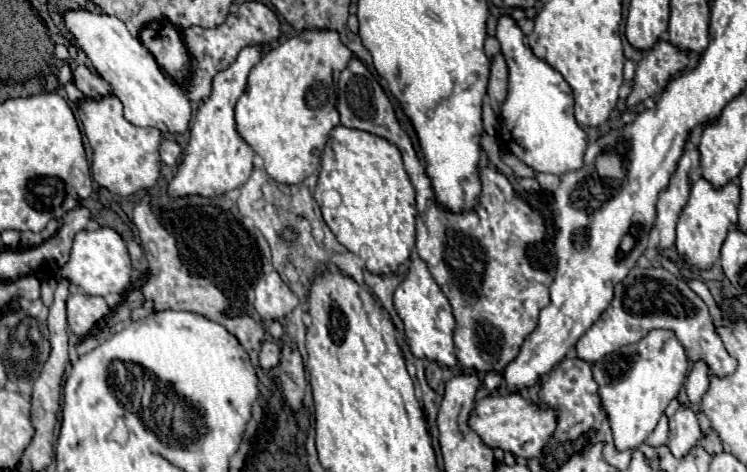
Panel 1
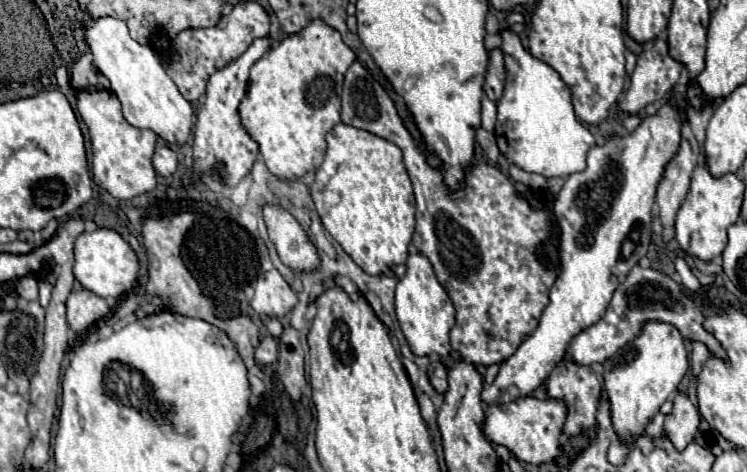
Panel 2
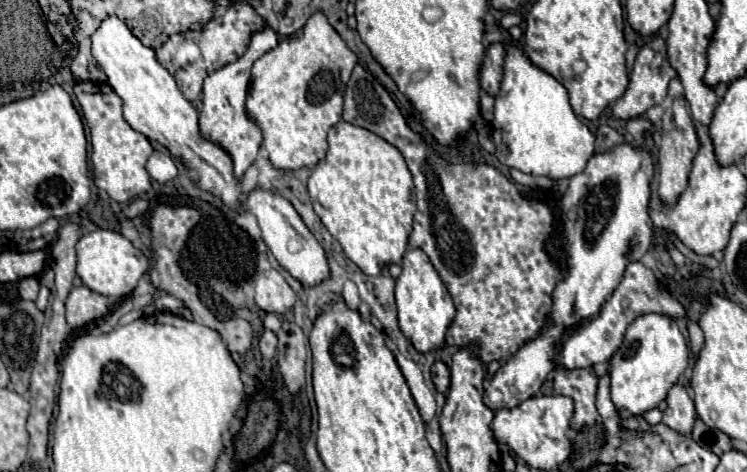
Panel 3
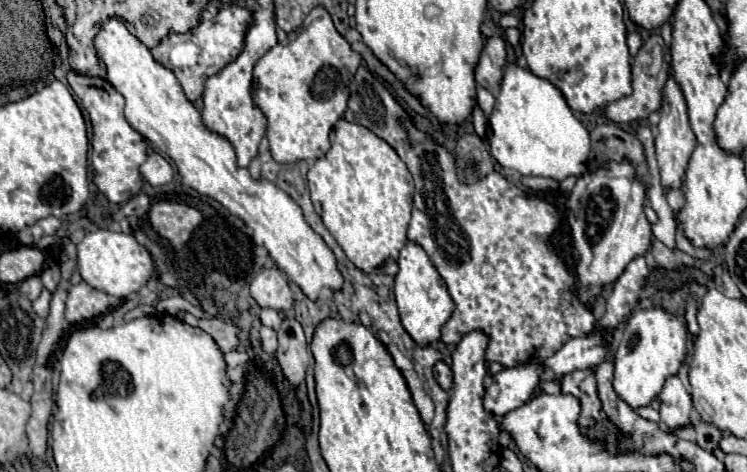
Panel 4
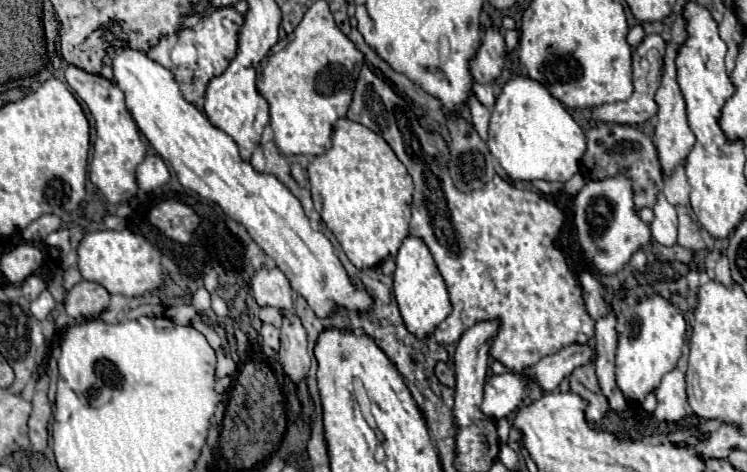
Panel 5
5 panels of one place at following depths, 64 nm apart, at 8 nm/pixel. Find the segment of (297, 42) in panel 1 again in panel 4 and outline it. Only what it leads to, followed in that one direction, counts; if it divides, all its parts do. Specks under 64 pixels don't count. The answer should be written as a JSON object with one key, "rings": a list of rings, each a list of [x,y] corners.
{"rings":[[[316,6],[304,20],[304,24],[290,34],[288,40],[278,42],[276,48],[272,48],[268,54],[264,54],[254,64],[254,104],[262,110],[266,118],[266,138],[272,152],[272,158],[278,164],[294,164],[300,160],[314,162],[322,158],[328,148],[328,134],[332,126],[344,116],[346,104],[348,104],[348,84],[352,76],[356,74],[356,68],[360,66],[362,58],[350,48],[350,44],[336,32],[332,18],[328,12],[320,6]]]}

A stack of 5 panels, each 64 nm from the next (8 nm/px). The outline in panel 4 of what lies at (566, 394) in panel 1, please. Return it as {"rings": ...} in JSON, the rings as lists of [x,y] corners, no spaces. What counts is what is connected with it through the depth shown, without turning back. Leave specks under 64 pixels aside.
{"rings":[[[592,368],[564,374],[562,376],[562,392],[572,394],[580,400],[580,406],[582,406],[580,416],[578,416],[580,428],[588,428],[600,418],[600,400],[598,400],[596,378],[594,378]]]}

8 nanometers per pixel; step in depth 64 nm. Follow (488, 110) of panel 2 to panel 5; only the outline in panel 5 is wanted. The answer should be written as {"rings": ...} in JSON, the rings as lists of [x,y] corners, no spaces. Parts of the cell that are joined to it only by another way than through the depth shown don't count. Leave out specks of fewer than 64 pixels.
{"rings":[[[474,84],[474,94],[476,98],[486,106],[492,108],[494,106],[494,92],[492,92],[492,84]]]}

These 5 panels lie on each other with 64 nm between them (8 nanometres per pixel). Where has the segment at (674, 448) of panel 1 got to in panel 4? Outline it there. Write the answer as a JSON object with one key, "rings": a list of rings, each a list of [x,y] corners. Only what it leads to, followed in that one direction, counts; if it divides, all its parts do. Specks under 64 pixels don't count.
{"rings":[[[678,376],[666,380],[664,390],[660,392],[660,418],[668,428],[684,428],[690,424],[692,398]]]}

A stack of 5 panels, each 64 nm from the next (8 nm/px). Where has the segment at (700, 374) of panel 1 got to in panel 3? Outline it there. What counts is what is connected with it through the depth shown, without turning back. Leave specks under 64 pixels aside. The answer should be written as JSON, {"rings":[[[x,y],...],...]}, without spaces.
{"rings":[[[694,320],[688,322],[688,332],[690,332],[690,348],[692,348],[694,356],[698,356],[704,348],[704,334],[702,334],[702,330],[698,328],[698,324]]]}

